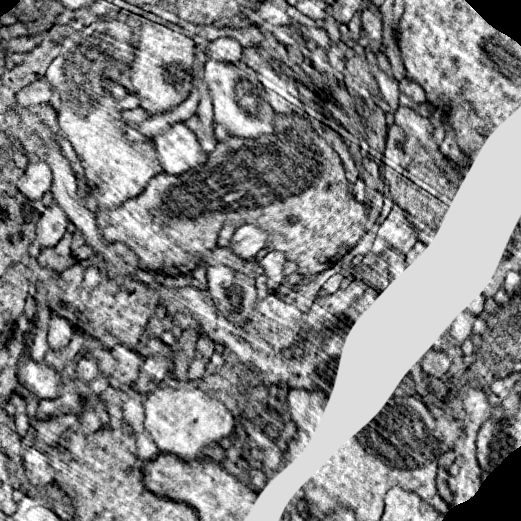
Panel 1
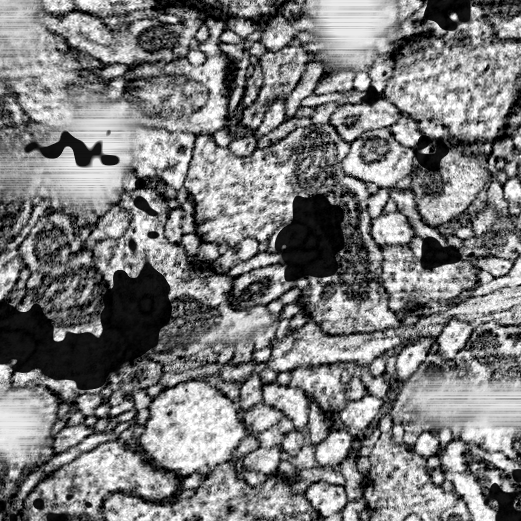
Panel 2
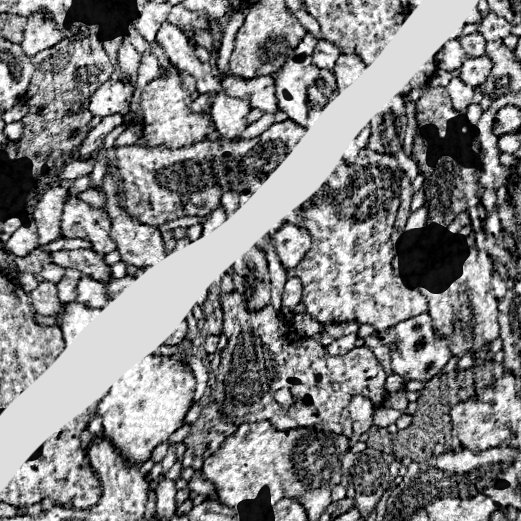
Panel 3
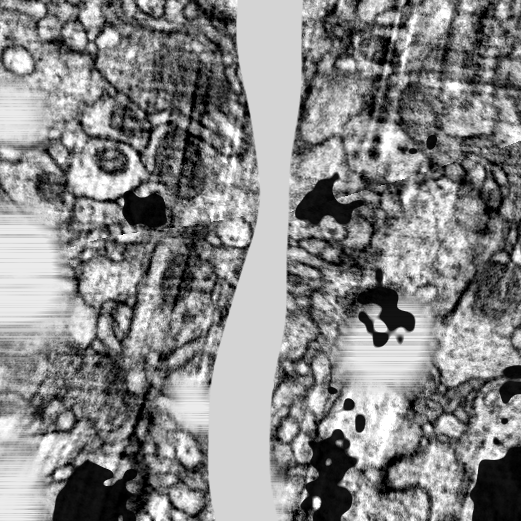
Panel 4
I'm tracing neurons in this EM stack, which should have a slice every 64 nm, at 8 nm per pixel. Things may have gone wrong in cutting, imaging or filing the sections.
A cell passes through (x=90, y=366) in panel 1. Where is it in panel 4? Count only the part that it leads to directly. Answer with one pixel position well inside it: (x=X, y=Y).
(x=288, y=429)

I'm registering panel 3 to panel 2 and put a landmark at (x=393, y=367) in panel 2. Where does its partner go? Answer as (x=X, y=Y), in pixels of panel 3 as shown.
(x=82, y=164)

